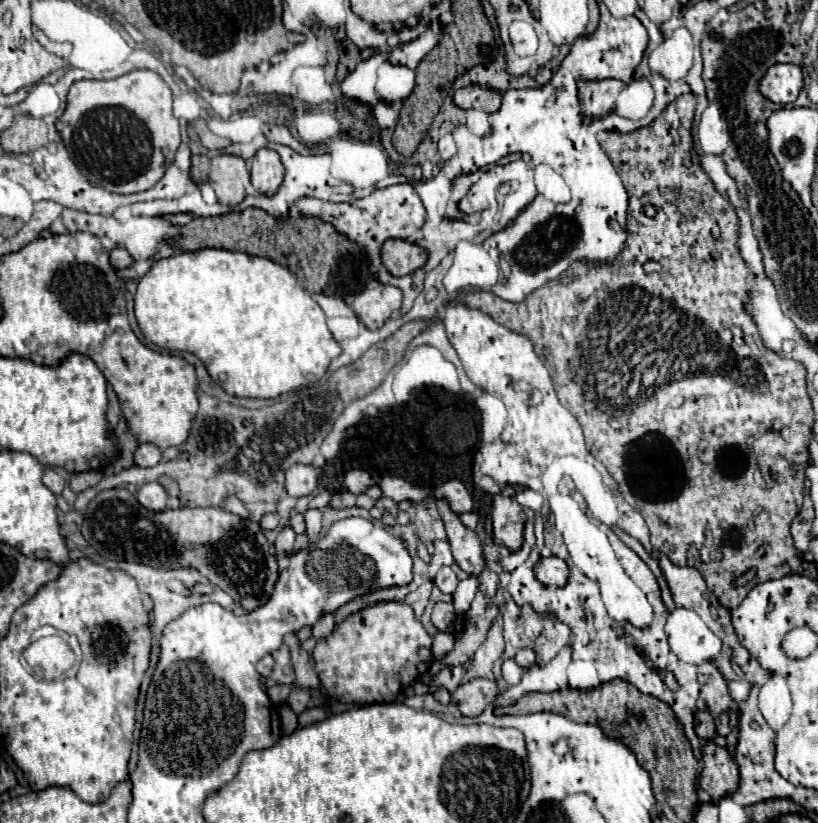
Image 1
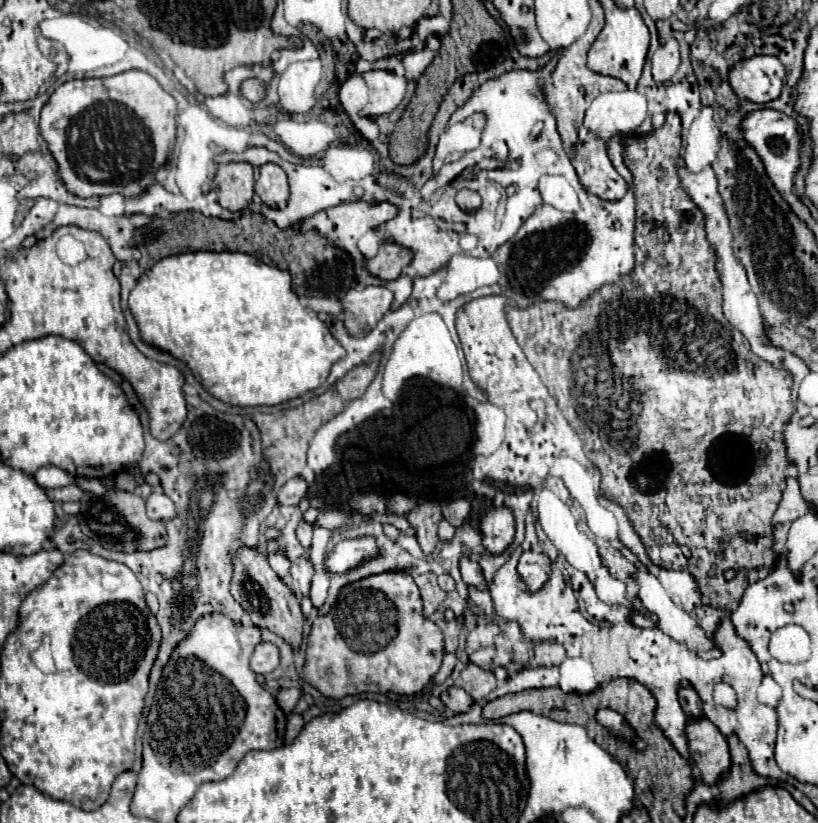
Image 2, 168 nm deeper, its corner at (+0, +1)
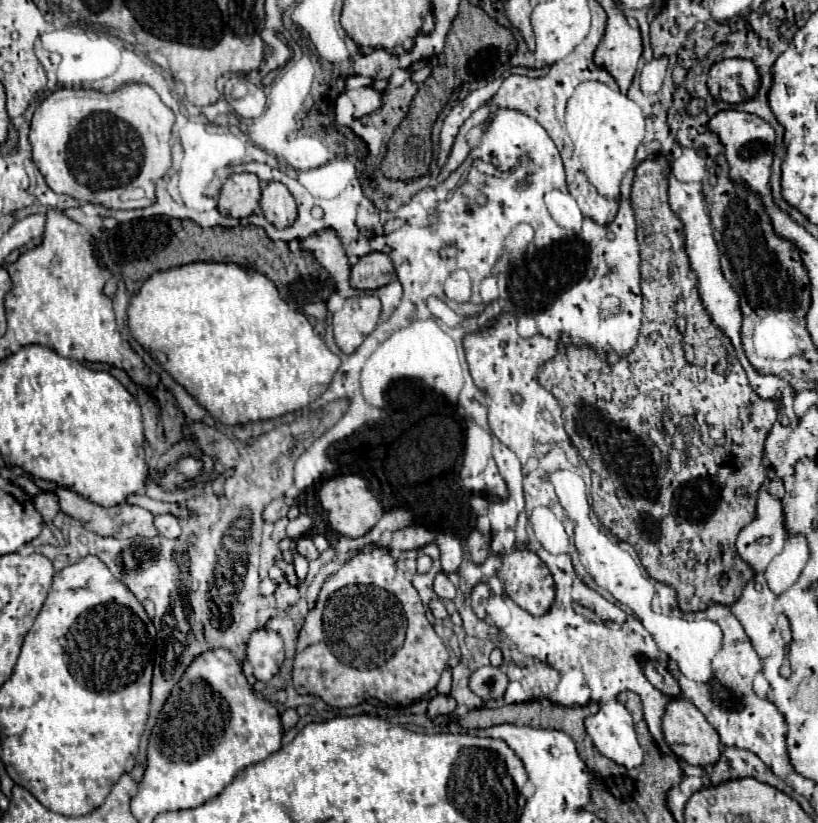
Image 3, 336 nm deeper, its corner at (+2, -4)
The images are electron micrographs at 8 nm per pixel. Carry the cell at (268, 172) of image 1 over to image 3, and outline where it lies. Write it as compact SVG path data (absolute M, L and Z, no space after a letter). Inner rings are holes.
M270 181L262 187L260 211L278 229L292 225L296 219L294 197L286 189L286 185L282 185L278 181Z

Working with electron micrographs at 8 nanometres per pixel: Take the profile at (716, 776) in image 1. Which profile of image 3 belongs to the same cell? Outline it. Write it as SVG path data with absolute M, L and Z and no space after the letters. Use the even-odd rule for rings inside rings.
M684 697L670 699L664 719L662 719L662 729L664 729L664 737L670 749L676 753L676 757L684 759L688 765L708 767L720 759L720 737L716 729L706 721L706 717L688 699Z

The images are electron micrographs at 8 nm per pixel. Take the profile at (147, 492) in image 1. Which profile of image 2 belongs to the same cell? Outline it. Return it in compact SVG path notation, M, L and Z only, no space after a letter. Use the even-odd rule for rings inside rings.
M154 492L146 500L146 510L148 510L148 516L152 520L168 522L168 520L176 518L176 506L174 506L174 502L168 496L164 496L162 492Z

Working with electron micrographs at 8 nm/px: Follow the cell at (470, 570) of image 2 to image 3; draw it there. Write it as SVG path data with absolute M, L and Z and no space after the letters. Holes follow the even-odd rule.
M478 583L472 589L472 609L474 613L484 619L486 617L486 605L488 605L488 597L490 597L490 589L486 583Z

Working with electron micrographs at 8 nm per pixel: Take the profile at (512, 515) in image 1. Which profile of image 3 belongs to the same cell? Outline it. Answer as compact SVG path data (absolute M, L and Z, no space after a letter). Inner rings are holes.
M474 529L468 539L466 539L466 549L470 553L470 559L474 563L484 563L488 557L488 549L490 549L490 541L492 541L492 533L484 535L478 529Z

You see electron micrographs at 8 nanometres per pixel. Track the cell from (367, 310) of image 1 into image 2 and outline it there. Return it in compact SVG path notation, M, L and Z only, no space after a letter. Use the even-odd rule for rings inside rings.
M366 286L350 290L342 298L346 332L356 338L368 334L390 310L392 298L394 294L384 286Z

